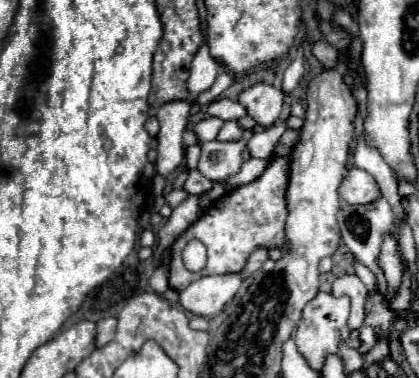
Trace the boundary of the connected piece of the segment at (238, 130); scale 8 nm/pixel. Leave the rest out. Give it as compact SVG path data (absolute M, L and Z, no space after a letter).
M224 122L224 126L220 128L216 140L220 140L220 142L234 142L234 140L240 140L242 134L244 134L244 128L238 122Z

